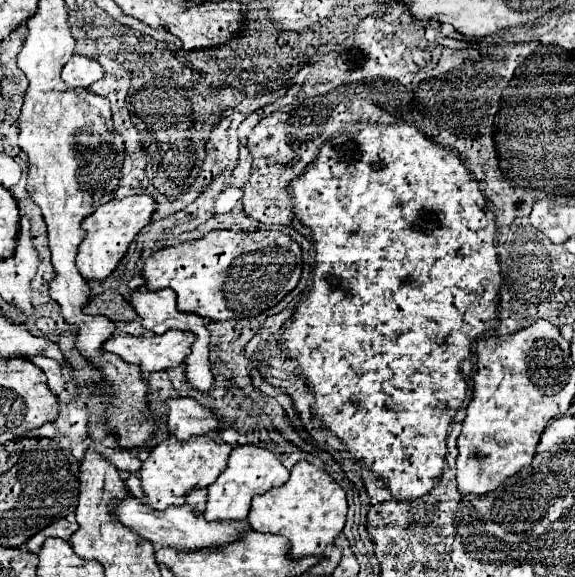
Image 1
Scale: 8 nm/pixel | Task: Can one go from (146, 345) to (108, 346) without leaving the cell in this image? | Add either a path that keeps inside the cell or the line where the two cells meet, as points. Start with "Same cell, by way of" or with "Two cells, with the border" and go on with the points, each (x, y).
Same cell, by way of (120, 342)

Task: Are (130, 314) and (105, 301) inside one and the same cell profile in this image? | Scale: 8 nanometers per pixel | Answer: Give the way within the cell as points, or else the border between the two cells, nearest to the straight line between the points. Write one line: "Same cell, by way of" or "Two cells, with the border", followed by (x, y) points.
Same cell, by way of (118, 307)

